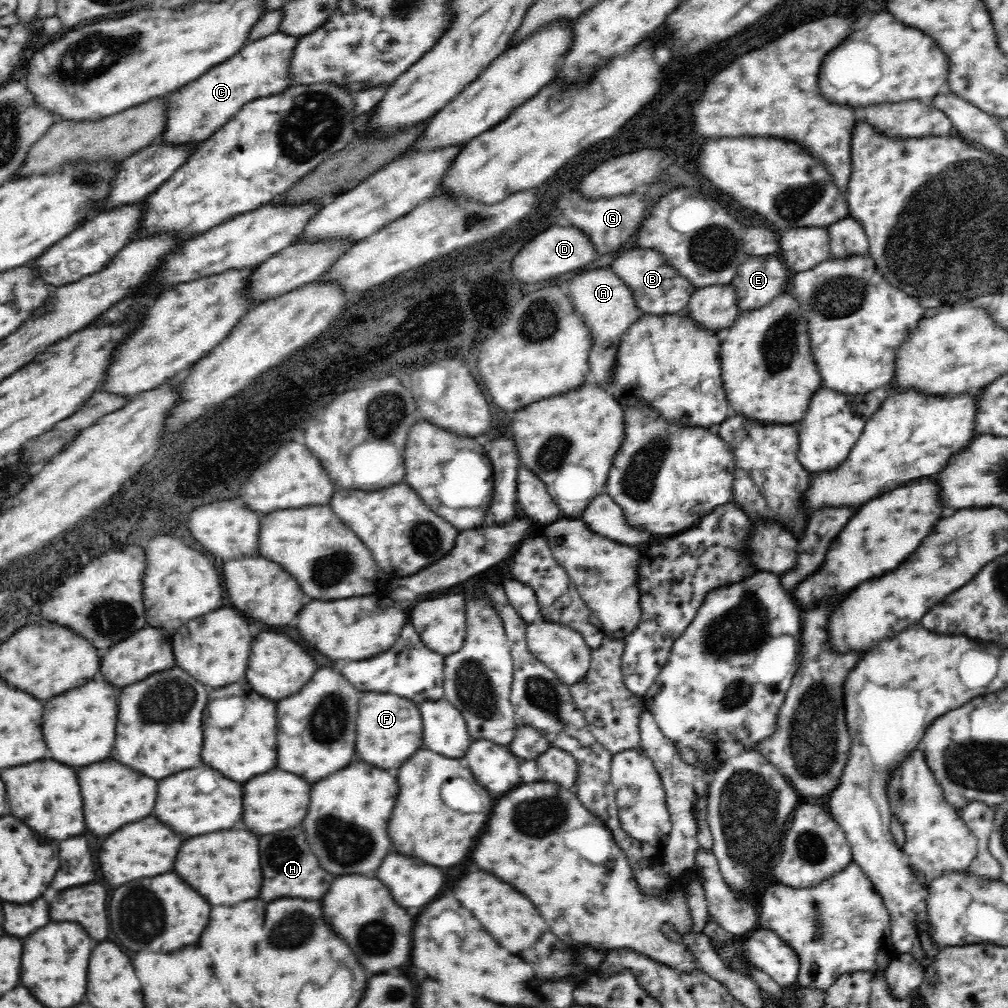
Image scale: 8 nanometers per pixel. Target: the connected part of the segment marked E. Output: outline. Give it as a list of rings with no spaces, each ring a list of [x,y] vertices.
[[[778,254],[747,255],[732,282],[739,296],[739,312],[760,308],[781,292],[788,276],[786,268]]]

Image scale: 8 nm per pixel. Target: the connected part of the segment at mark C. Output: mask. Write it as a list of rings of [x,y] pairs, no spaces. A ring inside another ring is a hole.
[[[278,31],[250,41],[232,58],[212,66],[200,78],[170,94],[170,119],[167,120],[167,128],[161,140],[176,143],[205,141],[245,104],[268,95],[280,94],[292,87],[295,75],[291,72],[291,64],[299,40],[300,36]]]

